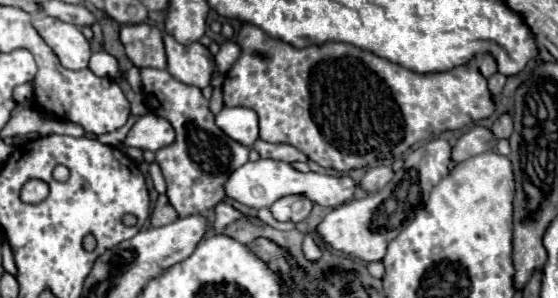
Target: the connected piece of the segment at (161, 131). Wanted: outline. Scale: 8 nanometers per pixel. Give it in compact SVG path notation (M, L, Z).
M156 114L140 116L124 140L126 146L140 148L140 150L152 150L152 152L156 152L172 142L174 142L174 130L172 130L170 122Z

